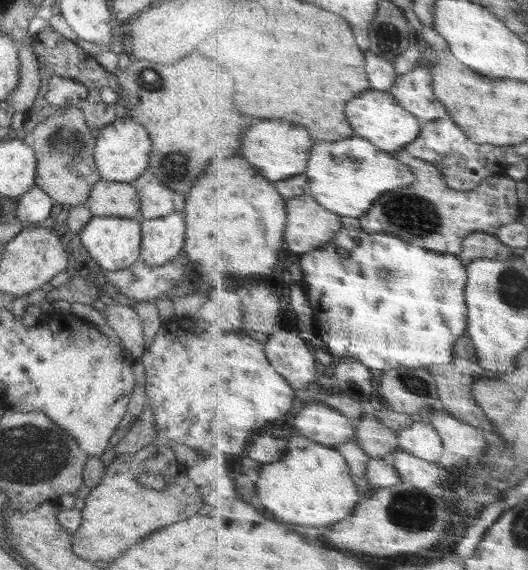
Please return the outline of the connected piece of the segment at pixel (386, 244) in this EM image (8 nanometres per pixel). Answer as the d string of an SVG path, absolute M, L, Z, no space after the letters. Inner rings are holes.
M344 228L339 231L333 242L322 246L311 252L303 254L303 270L307 284L304 283L307 298L310 301L314 318L319 326L319 338L328 344L328 350L337 361L343 359L359 360L365 366L372 368L376 373L389 372L393 368L409 366L411 368L436 367L449 364L455 358L455 347L460 338L467 334L470 325L470 306L467 304L467 285L470 281L468 266L456 254L437 252L429 250L427 247L417 246L413 242L405 242L395 234L369 234L365 230L353 230L353 228Z

